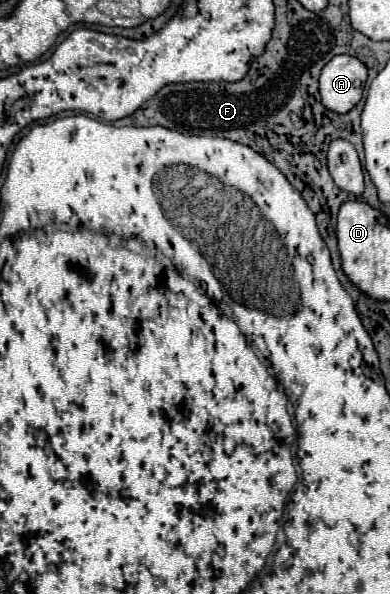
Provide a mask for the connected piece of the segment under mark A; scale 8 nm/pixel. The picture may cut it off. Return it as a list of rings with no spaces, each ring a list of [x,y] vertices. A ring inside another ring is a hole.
[[[334,56],[320,74],[322,104],[338,114],[350,112],[362,100],[362,82],[366,84],[368,68],[358,58]]]

